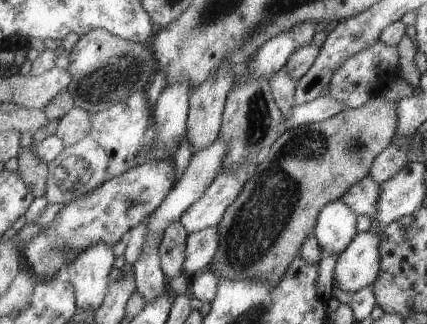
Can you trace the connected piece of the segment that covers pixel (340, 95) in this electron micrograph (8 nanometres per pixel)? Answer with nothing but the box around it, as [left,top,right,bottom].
[329,40,401,108]

